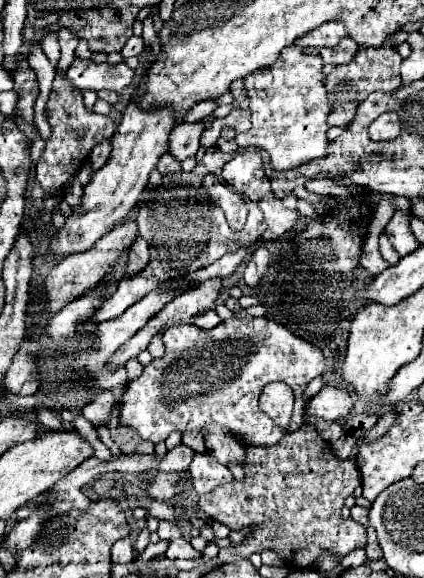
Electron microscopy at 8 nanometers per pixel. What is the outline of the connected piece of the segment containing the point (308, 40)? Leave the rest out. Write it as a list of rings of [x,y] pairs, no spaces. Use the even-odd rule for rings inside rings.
[[[324,23],[318,29],[314,29],[312,33],[306,33],[304,37],[296,39],[296,45],[300,47],[336,47],[340,39],[344,39],[348,33],[344,29],[344,25],[340,23]]]

